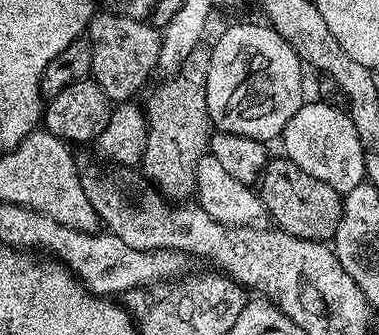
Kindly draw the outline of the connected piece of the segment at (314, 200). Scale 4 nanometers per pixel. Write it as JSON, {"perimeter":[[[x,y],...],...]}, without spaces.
{"perimeter":[[[286,157],[268,158],[267,167],[257,184],[257,194],[263,201],[263,210],[278,230],[302,239],[334,240],[341,221],[343,200],[340,193],[325,181],[305,173]]]}

